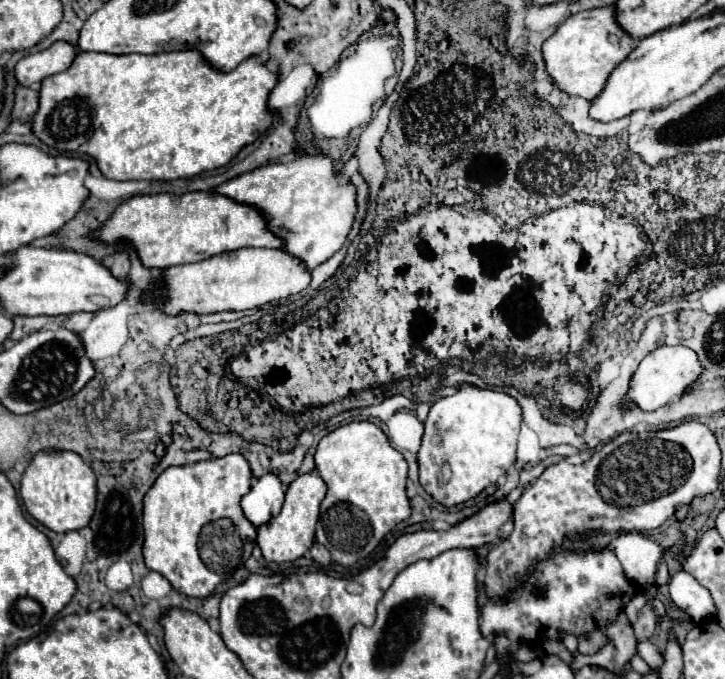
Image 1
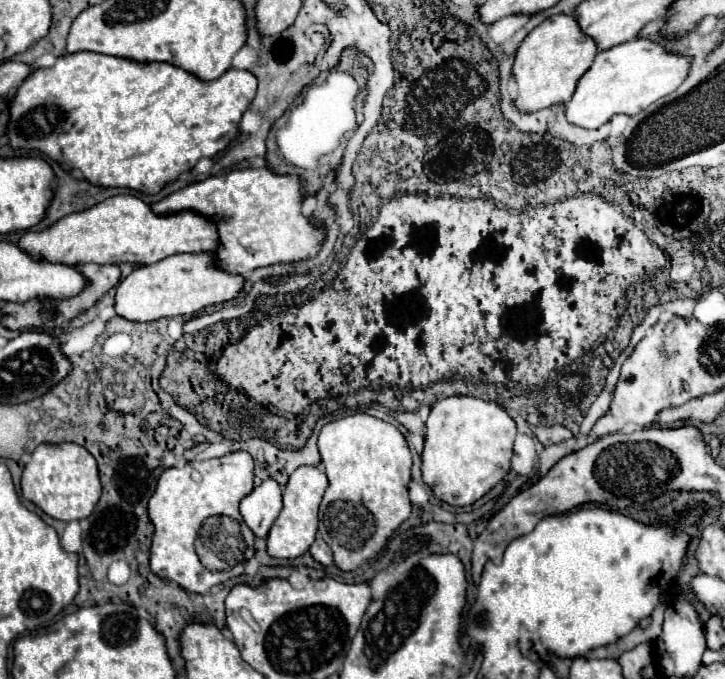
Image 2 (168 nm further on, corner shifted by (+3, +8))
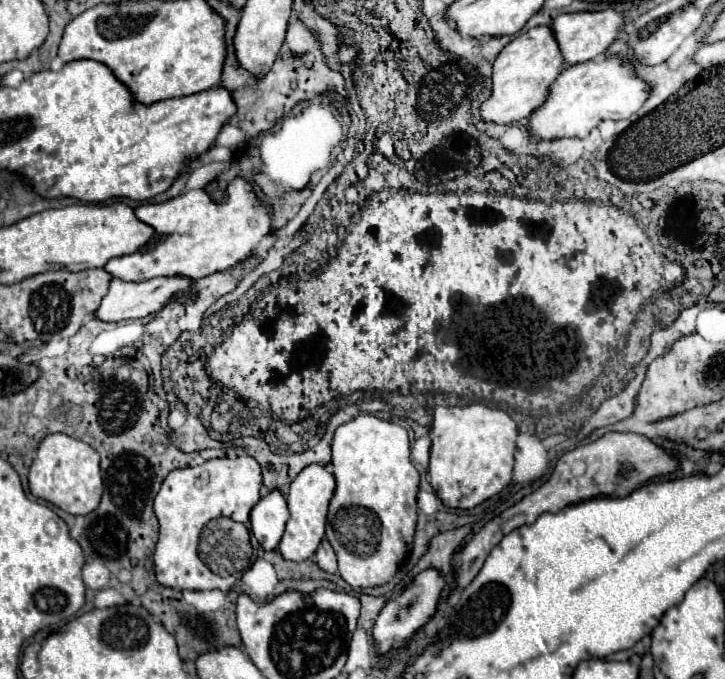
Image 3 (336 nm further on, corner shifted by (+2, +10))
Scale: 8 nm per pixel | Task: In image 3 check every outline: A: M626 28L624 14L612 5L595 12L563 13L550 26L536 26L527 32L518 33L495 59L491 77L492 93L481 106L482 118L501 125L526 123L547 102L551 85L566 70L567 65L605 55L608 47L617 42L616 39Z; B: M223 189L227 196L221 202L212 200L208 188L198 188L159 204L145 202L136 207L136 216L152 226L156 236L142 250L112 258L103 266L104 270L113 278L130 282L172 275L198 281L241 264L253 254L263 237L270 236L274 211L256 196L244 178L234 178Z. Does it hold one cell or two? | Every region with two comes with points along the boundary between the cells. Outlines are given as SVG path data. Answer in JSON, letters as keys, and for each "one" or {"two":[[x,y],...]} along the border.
{"A":{"two":[[551,25],[550,27],[563,60],[567,64]]},"B":"one"}

